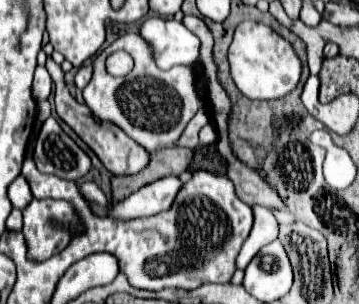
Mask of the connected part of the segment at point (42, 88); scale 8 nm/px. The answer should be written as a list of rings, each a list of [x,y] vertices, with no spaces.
[[[38,65],[32,84],[32,95],[35,96],[35,100],[47,100],[51,94],[51,88],[53,88],[53,82],[49,72],[45,66]]]

